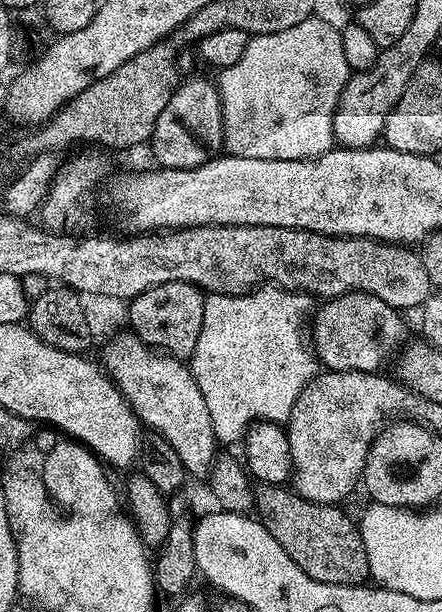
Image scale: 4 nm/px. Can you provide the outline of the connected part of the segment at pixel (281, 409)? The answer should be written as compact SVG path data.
M264 283L242 294L211 293L204 298L201 333L189 368L201 388L220 444L240 442L257 422L284 424L291 417L297 397L319 371L309 338L312 302L310 294L281 288L274 283Z

